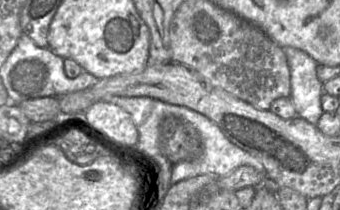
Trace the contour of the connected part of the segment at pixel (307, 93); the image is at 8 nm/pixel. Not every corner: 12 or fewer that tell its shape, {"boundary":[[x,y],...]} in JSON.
{"boundary":[[293,47],[289,98],[297,116],[316,126],[323,114],[318,63]]}

